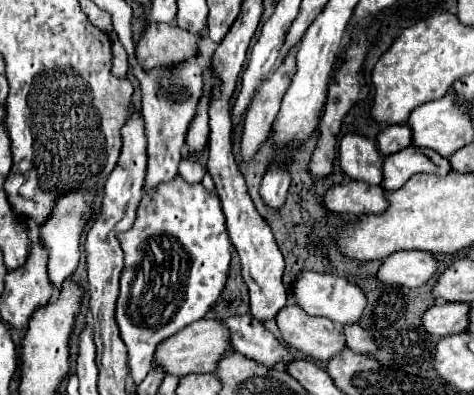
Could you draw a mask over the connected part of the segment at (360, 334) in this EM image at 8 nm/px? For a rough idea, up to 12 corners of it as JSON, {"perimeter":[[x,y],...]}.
{"perimeter":[[359,325],[343,329],[347,347],[371,355],[373,337]]}

